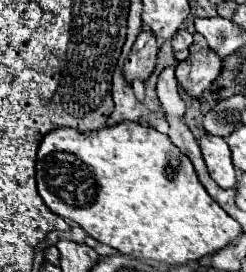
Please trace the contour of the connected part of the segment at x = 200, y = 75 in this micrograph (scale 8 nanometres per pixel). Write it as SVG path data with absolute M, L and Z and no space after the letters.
M194 32L194 44L190 46L190 56L176 66L176 80L188 92L188 96L200 98L200 94L210 88L214 78L222 70L222 60L208 48L206 40Z

